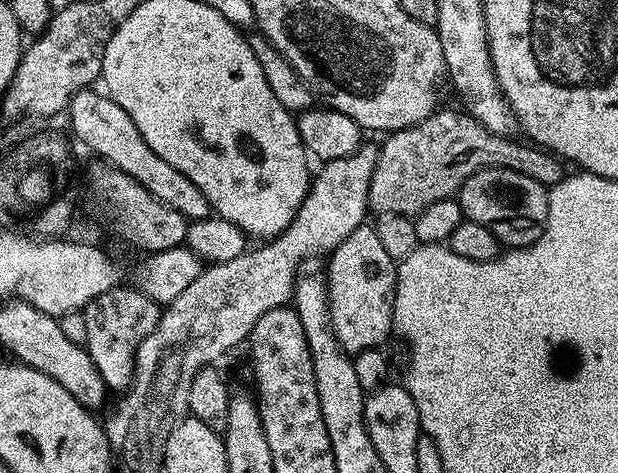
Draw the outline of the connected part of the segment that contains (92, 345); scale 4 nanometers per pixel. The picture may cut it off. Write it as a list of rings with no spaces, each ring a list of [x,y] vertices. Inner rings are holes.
[[[115,288],[96,296],[84,308],[88,324],[85,348],[92,356],[102,378],[111,391],[125,392],[134,380],[134,358],[150,334],[154,333],[160,317],[159,303],[133,288]]]

